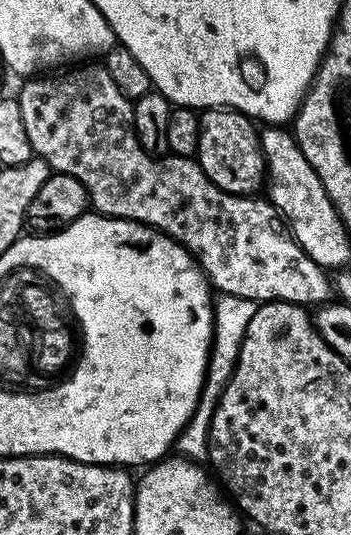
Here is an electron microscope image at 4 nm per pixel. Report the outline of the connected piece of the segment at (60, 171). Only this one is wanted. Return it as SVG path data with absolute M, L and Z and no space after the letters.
M69 69L66 75L57 75L61 73L53 73L48 77L33 77L28 80L29 83L22 89L21 95L16 96L17 104L21 107L23 113L23 129L27 129L27 141L31 141L34 156L43 158L47 161L50 172L58 175L70 175L75 177L85 187L85 192L89 195L89 202L92 210L98 215L110 215L112 219L133 219L136 223L146 223L148 227L154 227L156 231L161 231L164 235L169 235L176 243L185 246L190 255L197 261L197 266L205 273L205 278L220 294L234 295L235 297L247 297L256 301L258 304L272 303L274 299L283 301L284 303L300 303L302 305L310 305L309 303L317 303L316 305L325 305L330 302L331 296L334 294L335 287L327 276L326 268L320 267L315 261L311 261L311 257L307 257L307 253L303 253L303 249L297 244L293 238L288 226L283 222L280 214L275 210L272 203L264 198L246 197L243 195L232 195L223 189L219 189L210 181L203 173L203 169L197 164L196 158L193 157L165 157L157 158L149 154L143 149L141 142L137 140L137 130L133 128L133 103L119 89L119 85L115 85L115 81L109 75L108 70L93 71L88 75L85 71L73 71L77 69Z

